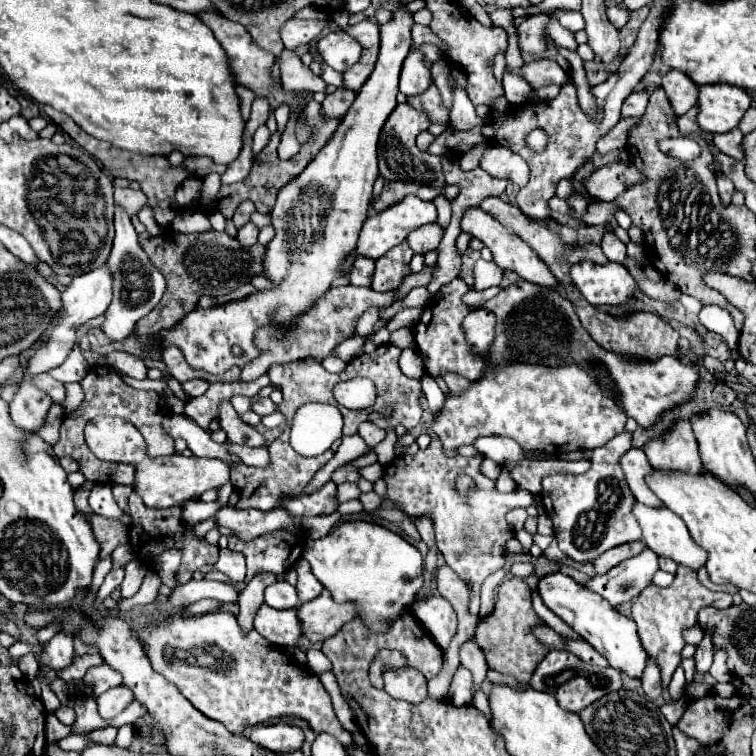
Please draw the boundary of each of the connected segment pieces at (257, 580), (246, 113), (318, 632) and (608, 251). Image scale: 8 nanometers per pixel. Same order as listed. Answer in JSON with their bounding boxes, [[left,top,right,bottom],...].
[[238,573,278,631],[236,83,256,121],[298,593,356,641],[602,231,626,263]]

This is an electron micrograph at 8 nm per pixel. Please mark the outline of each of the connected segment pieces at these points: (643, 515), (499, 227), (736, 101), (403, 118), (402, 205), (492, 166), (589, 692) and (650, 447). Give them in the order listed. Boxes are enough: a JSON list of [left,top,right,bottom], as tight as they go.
[[632,501,706,569],[462,209,556,287],[698,85,752,133],[380,103,444,189],[356,195,436,259],[480,143,530,187],[530,651,622,713],[644,419,704,473]]

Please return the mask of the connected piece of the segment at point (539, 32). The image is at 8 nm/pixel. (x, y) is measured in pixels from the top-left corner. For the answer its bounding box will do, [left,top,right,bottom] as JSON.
[518,13,550,56]

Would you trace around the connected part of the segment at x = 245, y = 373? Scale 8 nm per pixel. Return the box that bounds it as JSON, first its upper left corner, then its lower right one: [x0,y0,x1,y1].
[240,285,396,381]

